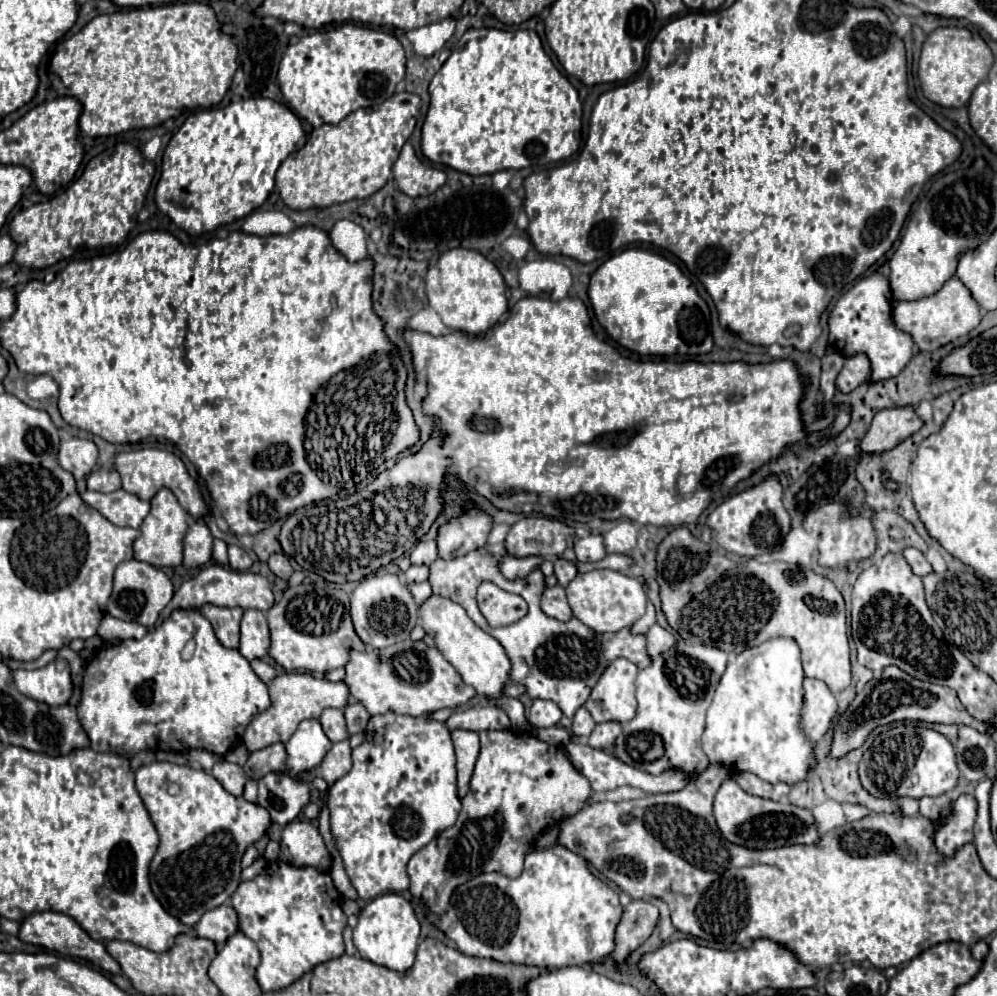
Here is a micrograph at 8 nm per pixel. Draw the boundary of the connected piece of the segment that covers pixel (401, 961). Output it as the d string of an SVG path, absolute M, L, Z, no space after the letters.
M395 892L381 894L373 898L359 914L359 924L353 930L353 944L361 958L373 964L385 966L395 972L405 972L415 962L415 952L419 944L419 920L407 898Z

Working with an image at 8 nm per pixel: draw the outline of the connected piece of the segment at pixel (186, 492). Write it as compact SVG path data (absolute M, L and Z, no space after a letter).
M141 448L141 450L131 450L131 452L121 452L113 460L113 468L121 476L123 490L139 496L141 500L151 500L161 488L169 488L177 496L179 504L193 518L199 518L205 514L205 502L199 494L199 488L197 488L195 480L187 474L187 468L181 462L181 458L177 458L175 454L171 454L167 450L159 450L159 448Z

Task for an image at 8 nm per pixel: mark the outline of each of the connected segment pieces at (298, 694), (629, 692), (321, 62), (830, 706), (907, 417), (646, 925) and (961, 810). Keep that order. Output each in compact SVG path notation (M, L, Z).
M285 672L273 678L269 684L269 696L271 696L271 706L265 712L259 712L247 726L243 734L243 744L255 752L261 750L269 744L275 742L287 742L291 734L297 730L301 720L307 718L319 718L321 712L329 706L333 708L343 708L349 698L349 688L343 682L329 682L325 678L315 678L311 674L299 674L299 672Z
M615 658L595 684L585 708L595 722L627 722L635 716L635 678L639 668L627 658Z
M343 24L335 30L301 36L285 50L277 74L289 108L315 128L339 124L359 108L383 104L395 94L403 78L405 50L401 42L391 34L357 24Z
M805 678L803 690L805 690L801 710L803 734L807 734L807 740L811 744L817 744L829 730L829 724L837 712L837 700L821 680Z
M913 406L903 408L887 408L875 414L869 432L865 434L861 448L863 452L885 452L915 434L925 424L923 418L917 416Z
M633 900L623 910L623 918L617 924L615 932L615 950L609 960L615 964L623 964L627 956L637 950L655 930L659 920L659 910L645 900Z
M959 796L953 804L953 814L939 824L935 834L935 844L941 854L953 854L957 848L973 840L973 824L975 824L977 804L973 796Z

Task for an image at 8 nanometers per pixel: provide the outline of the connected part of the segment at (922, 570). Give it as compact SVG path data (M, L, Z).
M907 548L905 552L903 552L903 556L905 556L905 560L907 560L907 564L911 566L911 570L917 574L917 576L927 576L927 574L931 574L933 570L931 570L931 564L925 560L925 556L917 550L917 548Z

